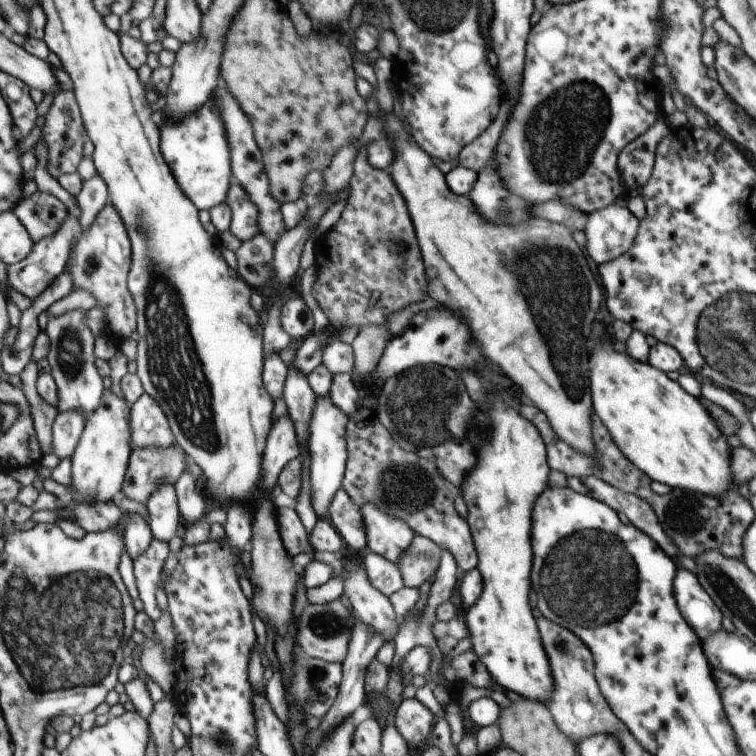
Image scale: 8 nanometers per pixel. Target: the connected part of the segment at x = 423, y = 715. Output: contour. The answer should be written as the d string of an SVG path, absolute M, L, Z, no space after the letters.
M403 700L395 713L395 728L410 747L418 748L432 732L432 712L416 700Z

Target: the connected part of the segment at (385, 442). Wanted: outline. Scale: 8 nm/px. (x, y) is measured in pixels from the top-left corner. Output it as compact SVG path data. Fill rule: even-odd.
M359 407L350 416L346 454L342 489L355 506L361 508L365 503L372 503L377 509L382 508L383 512L405 521L416 534L432 540L442 550L448 550L460 570L468 573L476 568L479 556L472 544L472 532L455 510L458 488L452 484L444 486L444 478L430 460L402 450L379 422L376 412Z

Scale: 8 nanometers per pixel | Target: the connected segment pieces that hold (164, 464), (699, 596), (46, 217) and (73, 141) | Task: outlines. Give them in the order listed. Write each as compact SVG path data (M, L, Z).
M179 444L170 449L149 447L134 450L121 496L148 505L164 483L178 484L188 468L186 455Z
M682 567L677 568L675 575L674 596L680 612L699 637L706 639L722 629L724 617L718 606L702 588L698 578Z
M42 190L24 198L14 212L27 226L35 243L56 235L70 215L66 204L60 198Z
M74 90L60 91L46 115L46 123L42 128L43 140L49 147L48 172L59 180L62 176L78 173L78 166L84 158L84 144L90 136L83 120L83 113Z

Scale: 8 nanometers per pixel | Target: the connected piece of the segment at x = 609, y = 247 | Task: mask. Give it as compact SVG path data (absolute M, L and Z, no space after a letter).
M614 202L608 207L588 214L588 222L584 228L588 255L598 266L610 263L624 255L634 243L639 228L639 218L624 204Z

